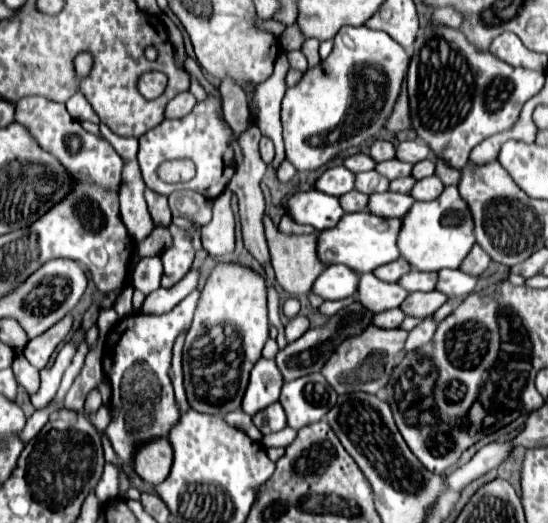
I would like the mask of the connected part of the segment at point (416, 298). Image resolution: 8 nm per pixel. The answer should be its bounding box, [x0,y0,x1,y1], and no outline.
[402,290,448,318]

